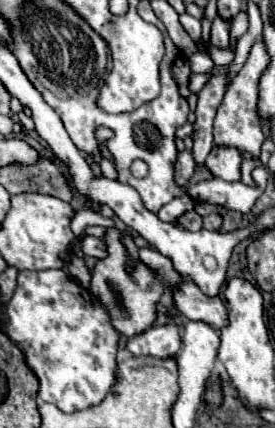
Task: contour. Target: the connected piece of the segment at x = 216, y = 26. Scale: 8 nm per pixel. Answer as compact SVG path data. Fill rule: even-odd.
M215 18L213 26L211 26L211 36L209 42L217 48L229 48L229 40L231 40L231 20L225 18Z

